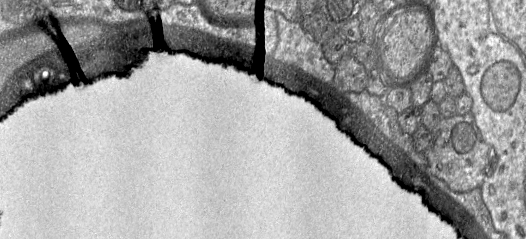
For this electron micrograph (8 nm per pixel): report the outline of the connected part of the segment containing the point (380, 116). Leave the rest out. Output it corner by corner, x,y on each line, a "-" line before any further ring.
366,89
361,92
342,91
370,120
372,120
389,138
396,140
401,131
396,121
398,114
384,101
384,95
378,96
369,93

